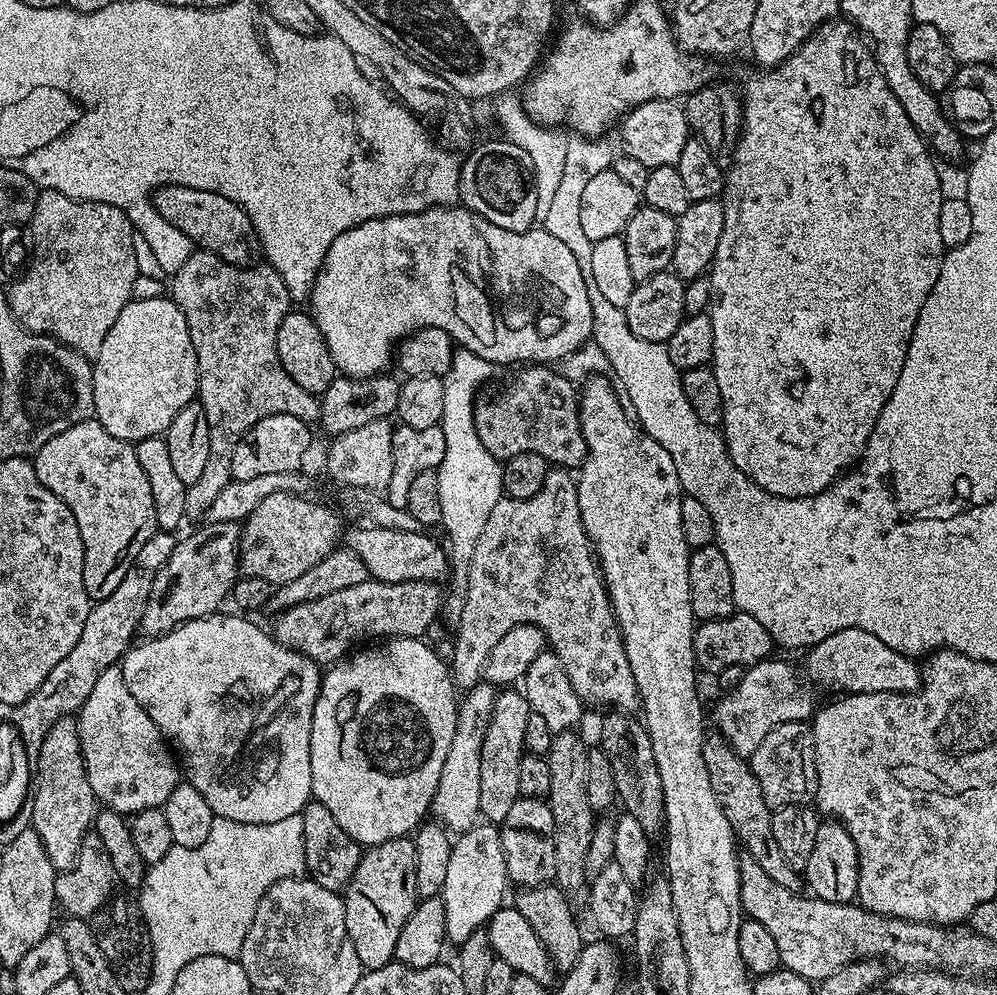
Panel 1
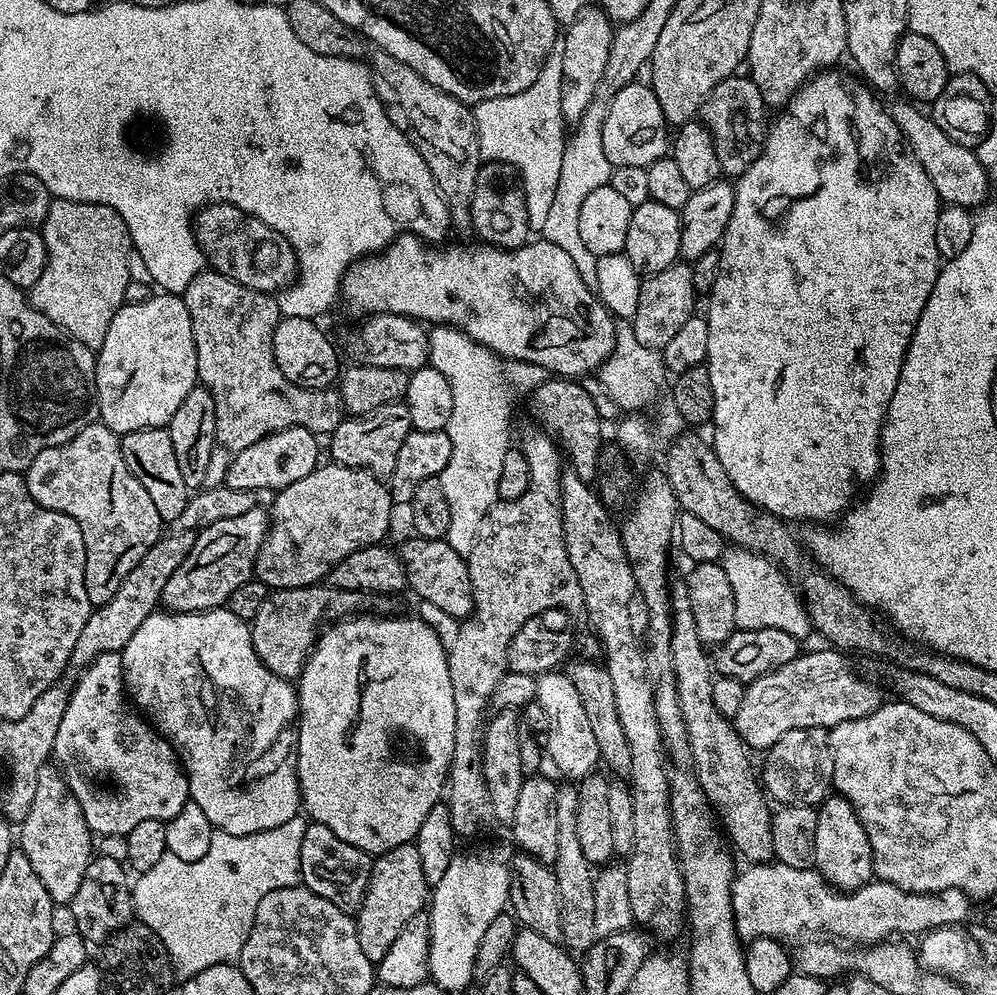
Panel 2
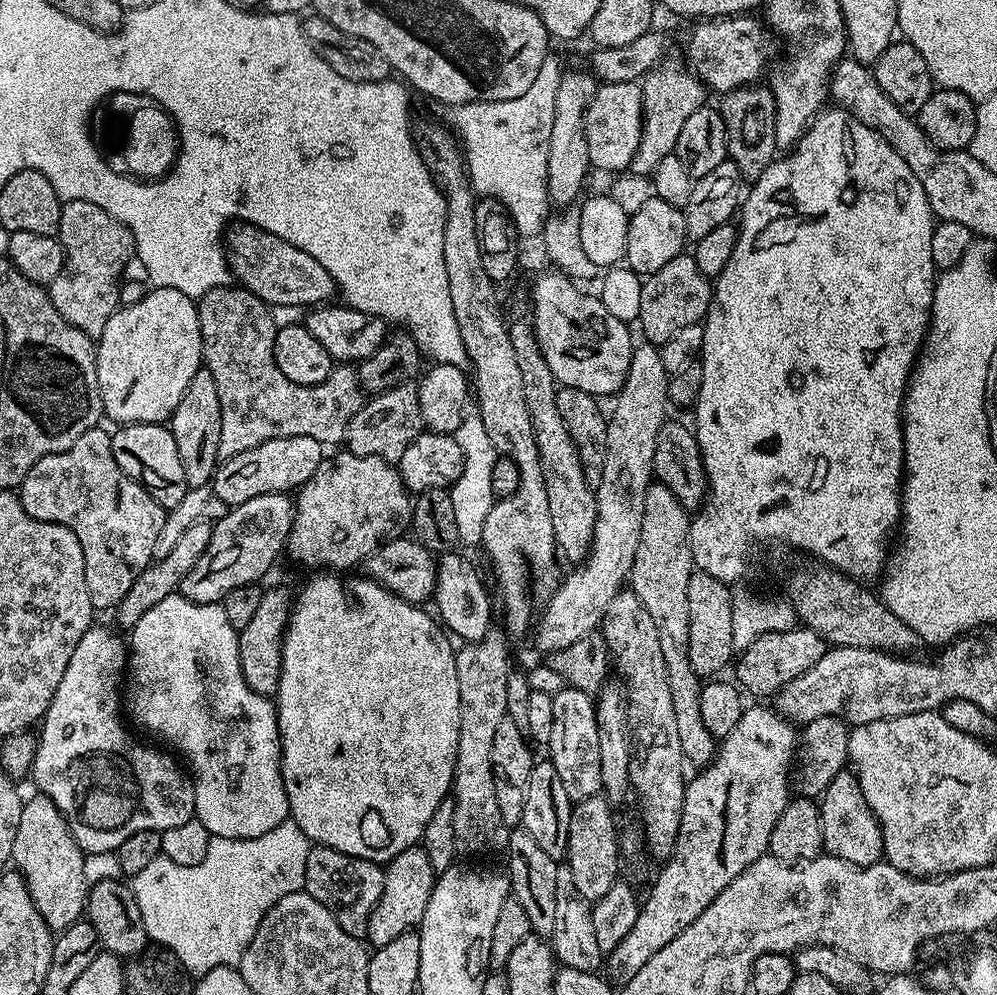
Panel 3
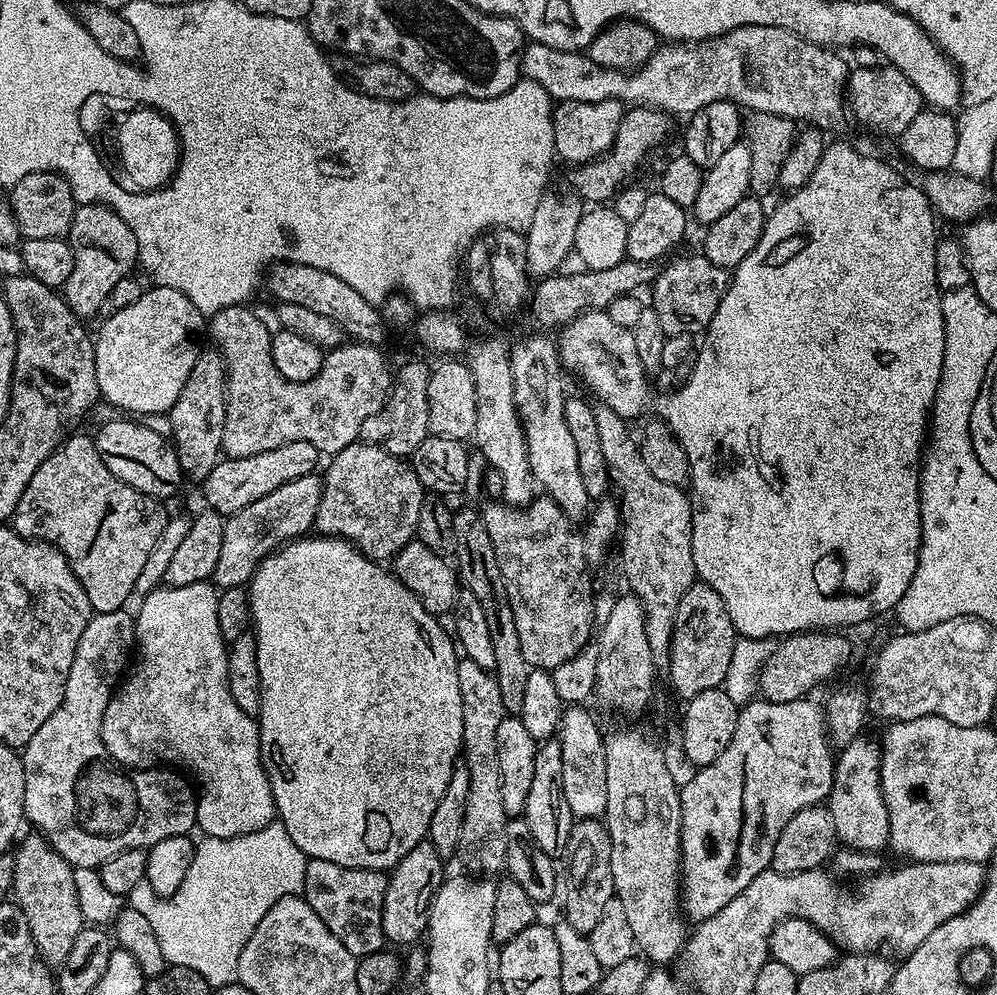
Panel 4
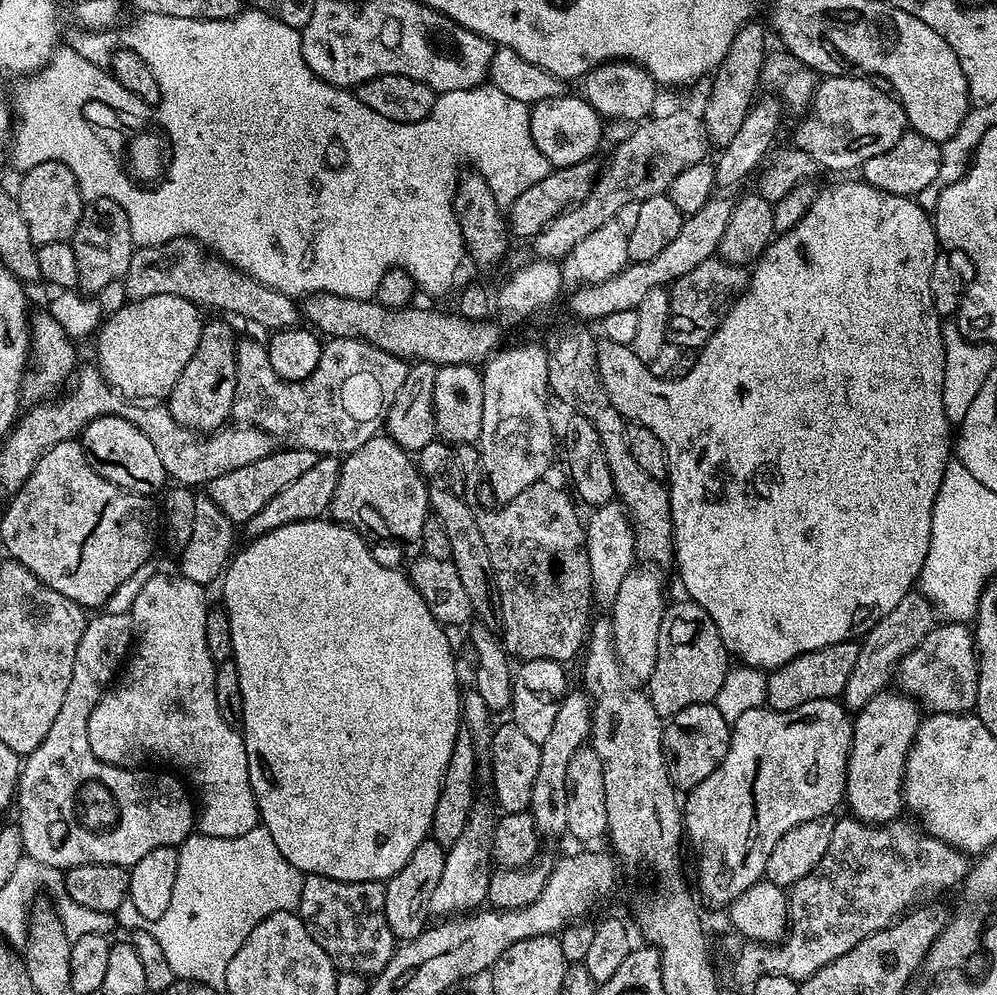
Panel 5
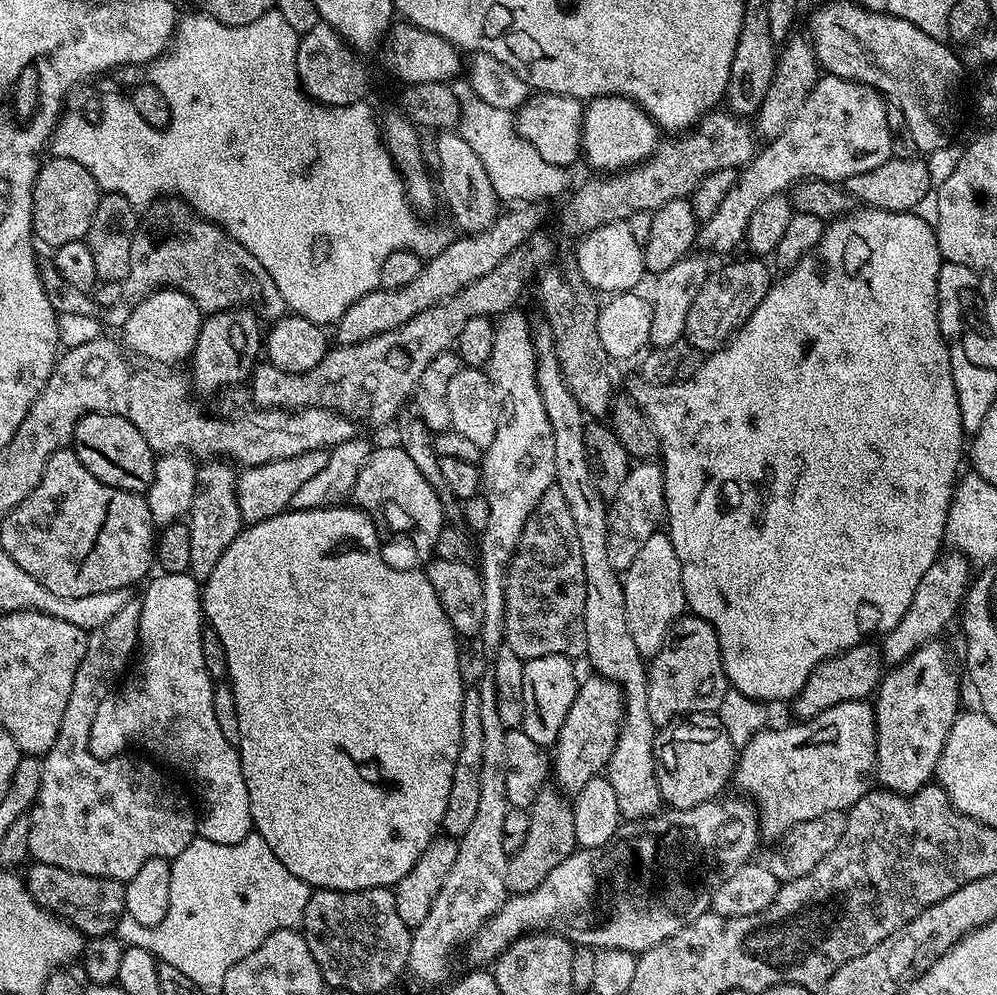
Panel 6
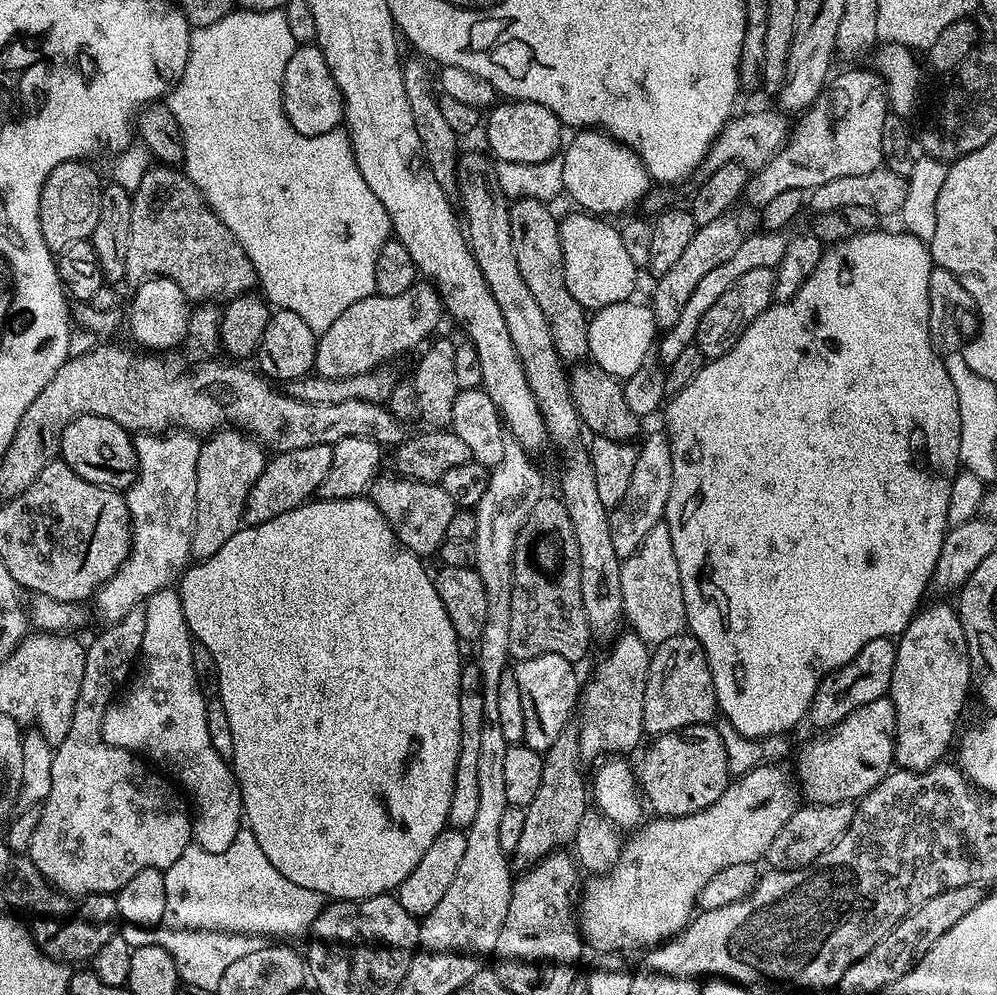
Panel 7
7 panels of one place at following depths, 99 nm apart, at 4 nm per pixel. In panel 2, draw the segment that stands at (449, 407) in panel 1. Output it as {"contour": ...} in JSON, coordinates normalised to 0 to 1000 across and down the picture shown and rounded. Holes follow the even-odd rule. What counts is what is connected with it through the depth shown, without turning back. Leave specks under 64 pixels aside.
{"contour":[[[434,329],[429,334],[429,342],[429,366],[447,379],[455,404],[447,431],[451,440],[451,464],[440,477],[447,506],[451,509],[451,533],[447,542],[452,551],[467,561],[471,553],[475,553],[475,541],[479,541],[483,521],[487,521],[499,502],[499,480],[512,449],[510,433],[514,430],[514,408],[521,398],[529,399],[537,394],[546,385],[548,375],[544,368],[527,362],[503,361],[458,330]],[[480,494],[485,502],[481,511],[476,507]]]}

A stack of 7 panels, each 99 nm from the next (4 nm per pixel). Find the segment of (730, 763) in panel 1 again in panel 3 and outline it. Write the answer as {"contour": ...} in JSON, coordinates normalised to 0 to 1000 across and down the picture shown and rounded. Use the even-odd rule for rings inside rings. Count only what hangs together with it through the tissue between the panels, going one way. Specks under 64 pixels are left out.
{"contour":[[[656,484],[648,492],[648,509],[644,517],[644,541],[640,545],[640,557],[636,557],[636,569],[632,580],[632,594],[640,601],[640,605],[644,605],[644,609],[648,609],[648,617],[652,617],[652,621],[656,625],[656,629],[660,629],[660,645],[664,649],[664,662],[668,665],[668,681],[672,681],[672,702],[676,705],[676,723],[680,729],[680,742],[684,746],[684,758],[687,765],[698,767],[698,770],[709,770],[713,768],[715,760],[720,755],[720,744],[712,738],[712,734],[708,734],[708,726],[704,726],[704,706],[702,705],[702,693],[704,690],[704,680],[698,676],[696,669],[692,669],[692,604],[688,596],[692,593],[692,581],[696,574],[694,566],[694,554],[692,553],[692,522],[691,512],[684,509],[684,505],[680,505],[680,501],[676,501],[676,496],[672,496],[672,492],[667,486]]]}

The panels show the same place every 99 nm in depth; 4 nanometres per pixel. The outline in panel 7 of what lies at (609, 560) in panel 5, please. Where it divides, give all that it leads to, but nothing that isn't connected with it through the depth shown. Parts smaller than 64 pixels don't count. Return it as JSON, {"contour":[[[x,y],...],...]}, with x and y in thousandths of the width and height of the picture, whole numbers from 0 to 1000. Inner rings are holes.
{"contour":[[[654,435],[639,451],[635,479],[632,480],[628,498],[611,516],[613,521],[613,540],[616,555],[623,563],[631,560],[640,553],[640,549],[647,544],[648,538],[656,529],[665,524],[668,505],[671,504],[673,485],[675,483],[675,452],[669,435]]]}

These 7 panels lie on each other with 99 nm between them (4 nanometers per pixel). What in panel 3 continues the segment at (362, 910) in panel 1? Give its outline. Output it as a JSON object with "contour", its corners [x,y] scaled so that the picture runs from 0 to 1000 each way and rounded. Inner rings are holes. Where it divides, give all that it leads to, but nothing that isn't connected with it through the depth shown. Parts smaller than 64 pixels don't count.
{"contour":[[[424,851],[408,852],[403,854],[403,858],[388,865],[383,898],[369,924],[368,948],[374,954],[379,954],[387,951],[387,947],[395,947],[399,939],[414,936],[420,930],[423,919],[427,919],[434,887],[435,877],[431,870],[431,862],[427,862]]]}

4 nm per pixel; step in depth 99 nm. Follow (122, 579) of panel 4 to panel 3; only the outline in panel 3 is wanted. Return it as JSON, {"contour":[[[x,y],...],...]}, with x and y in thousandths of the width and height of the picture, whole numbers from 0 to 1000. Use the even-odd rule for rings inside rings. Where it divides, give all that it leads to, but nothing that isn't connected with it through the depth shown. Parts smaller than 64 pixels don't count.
{"contour":[[[104,428],[86,432],[74,448],[39,462],[20,485],[18,497],[30,521],[66,529],[78,541],[93,612],[115,612],[138,577],[153,564],[154,545],[158,545],[166,512],[134,480],[122,476],[122,468],[114,464],[109,431]]]}

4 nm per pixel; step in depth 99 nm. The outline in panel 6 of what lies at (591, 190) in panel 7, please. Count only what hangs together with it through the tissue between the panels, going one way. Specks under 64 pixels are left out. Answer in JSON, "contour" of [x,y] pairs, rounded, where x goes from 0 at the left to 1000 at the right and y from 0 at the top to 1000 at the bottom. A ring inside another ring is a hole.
{"contour":[[[597,96],[586,111],[586,130],[582,147],[585,164],[599,169],[602,175],[613,175],[649,161],[660,148],[660,130],[645,109],[628,96]]]}

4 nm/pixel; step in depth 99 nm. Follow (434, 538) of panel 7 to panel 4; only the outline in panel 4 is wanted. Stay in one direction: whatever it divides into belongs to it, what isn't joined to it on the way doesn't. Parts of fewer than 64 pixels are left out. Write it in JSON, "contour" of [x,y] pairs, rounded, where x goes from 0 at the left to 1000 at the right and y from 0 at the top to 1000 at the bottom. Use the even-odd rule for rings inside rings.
{"contour":[[[358,444],[332,459],[329,471],[323,474],[325,491],[323,505],[319,509],[319,517],[315,528],[322,539],[335,539],[338,543],[347,543],[357,548],[371,563],[389,565],[396,560],[416,540],[419,529],[419,517],[423,513],[423,505],[427,491],[413,471],[408,461],[391,456],[377,446]]]}

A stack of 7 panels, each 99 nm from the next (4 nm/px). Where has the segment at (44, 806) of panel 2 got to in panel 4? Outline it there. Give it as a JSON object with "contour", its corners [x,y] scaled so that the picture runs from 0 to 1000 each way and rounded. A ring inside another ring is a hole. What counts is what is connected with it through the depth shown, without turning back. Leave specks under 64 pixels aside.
{"contour":[[[25,839],[15,849],[11,899],[22,919],[26,919],[26,931],[30,931],[38,959],[49,973],[56,975],[62,967],[66,967],[66,959],[70,959],[74,943],[78,943],[86,926],[76,893],[77,877],[72,869],[66,866],[66,862],[62,862],[62,858],[58,858],[58,854],[51,852],[43,840],[31,839]]]}

